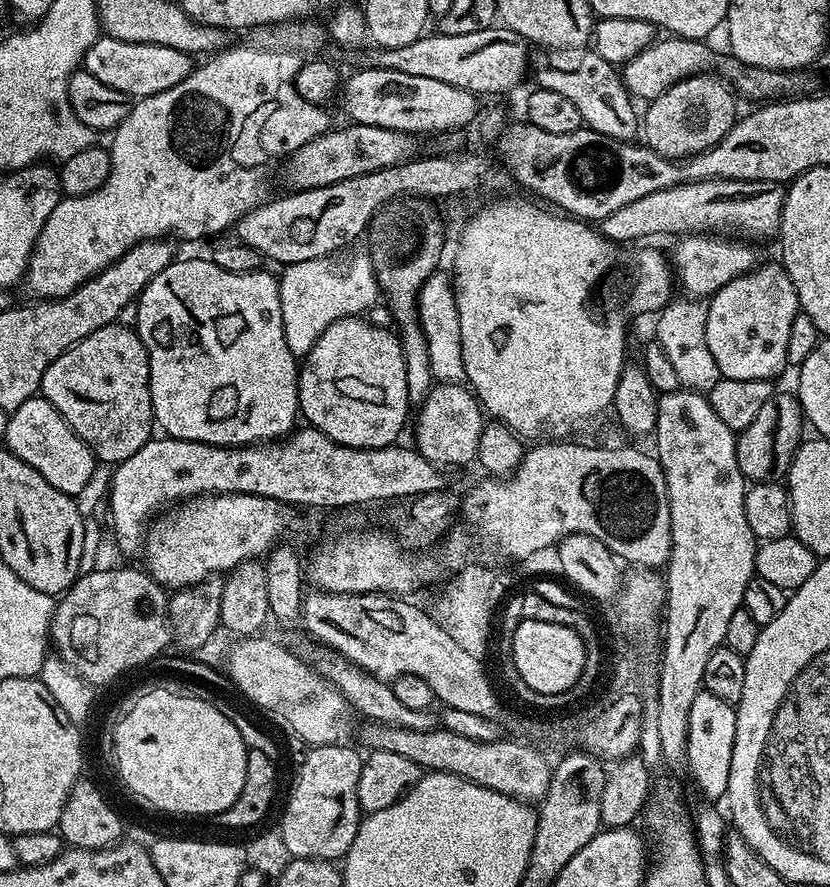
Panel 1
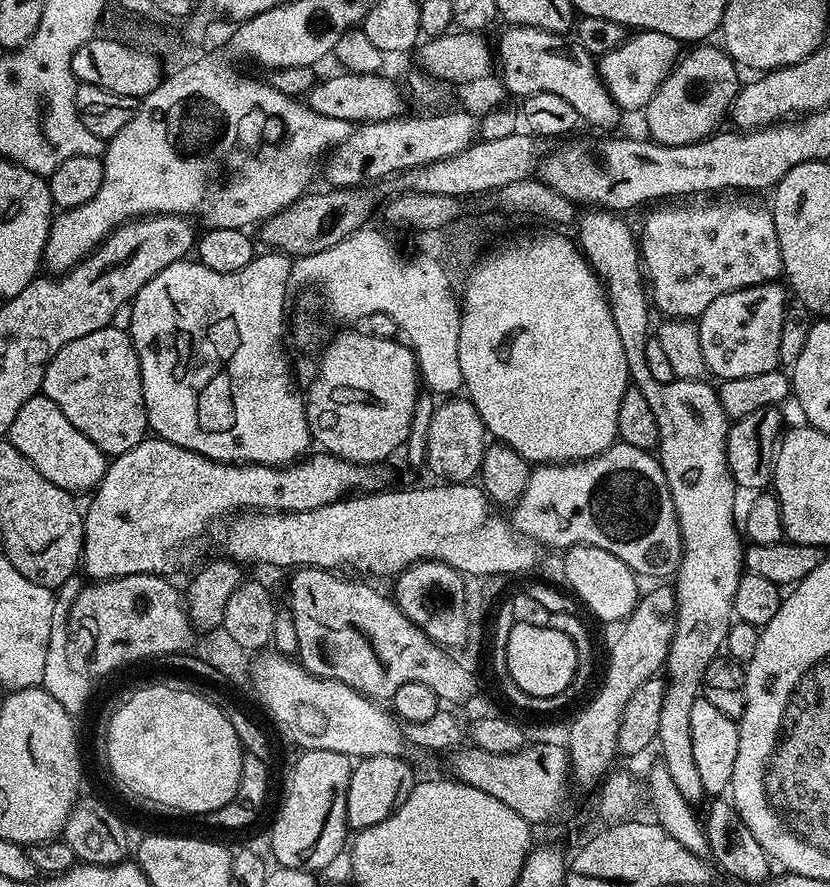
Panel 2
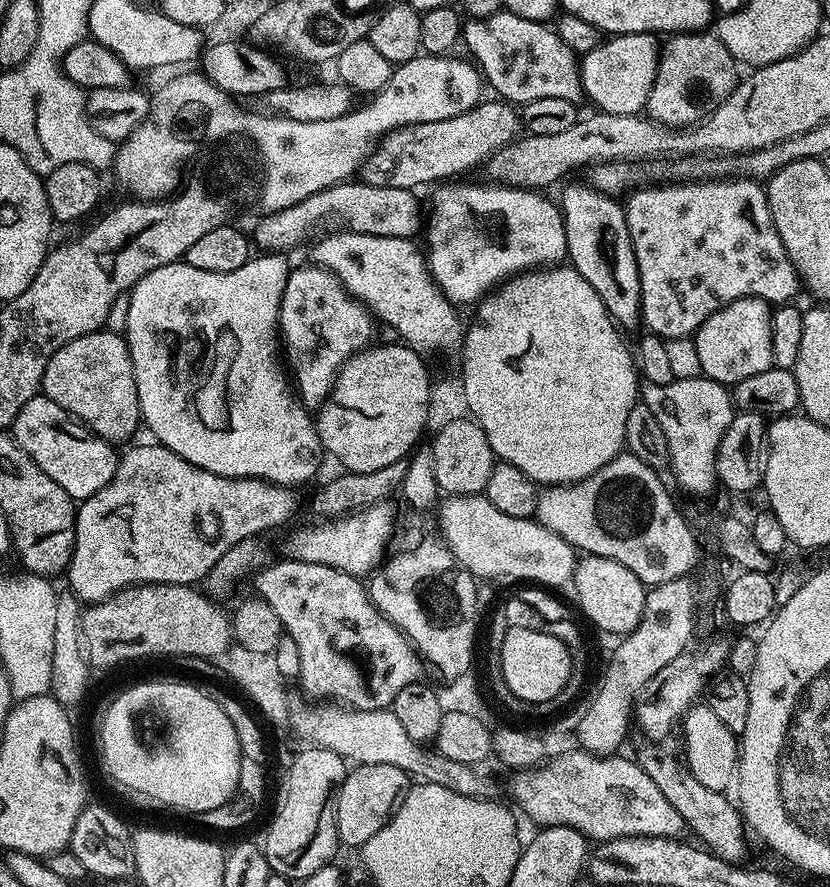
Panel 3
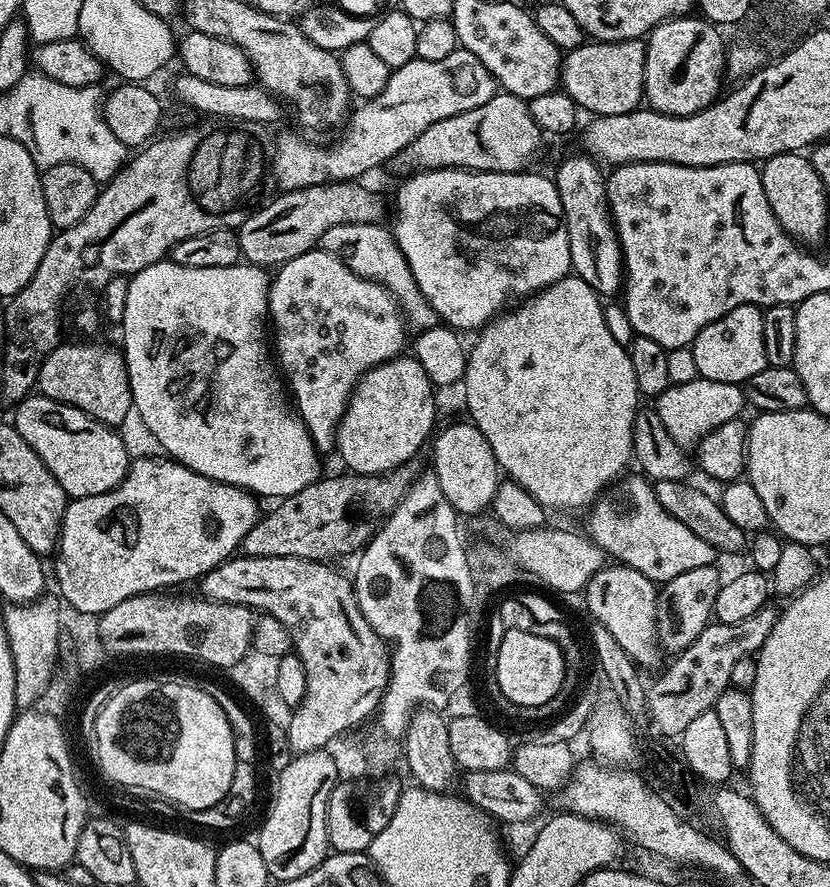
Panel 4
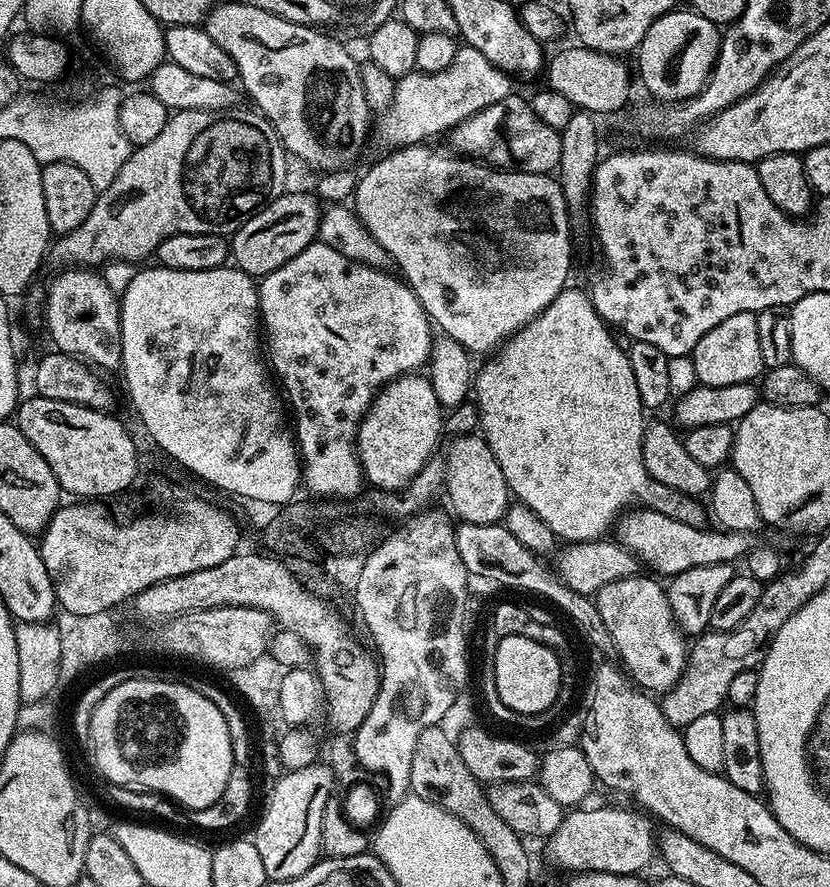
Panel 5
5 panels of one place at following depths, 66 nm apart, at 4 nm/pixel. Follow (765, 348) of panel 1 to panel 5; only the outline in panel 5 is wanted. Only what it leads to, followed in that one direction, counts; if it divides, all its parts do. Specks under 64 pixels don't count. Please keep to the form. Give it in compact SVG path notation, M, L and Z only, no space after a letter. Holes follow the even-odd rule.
M740 312L734 318L726 318L726 322L714 326L714 330L710 330L710 334L706 334L700 339L698 346L694 346L690 355L697 381L706 387L752 382L765 371L762 350L758 346L758 322L750 312Z

